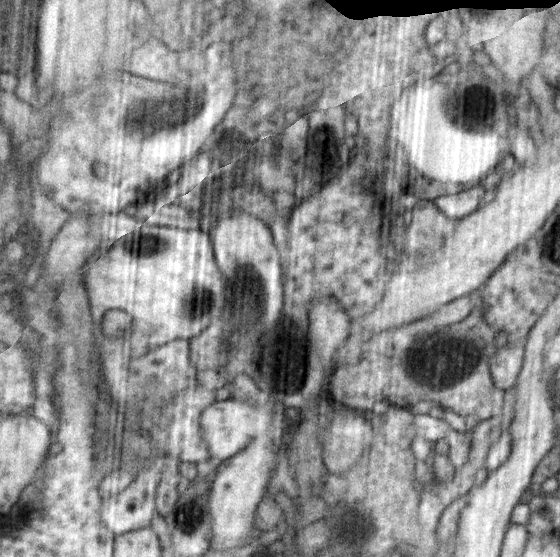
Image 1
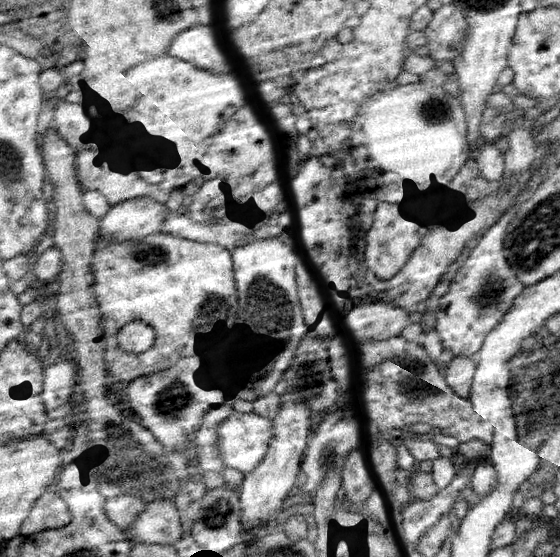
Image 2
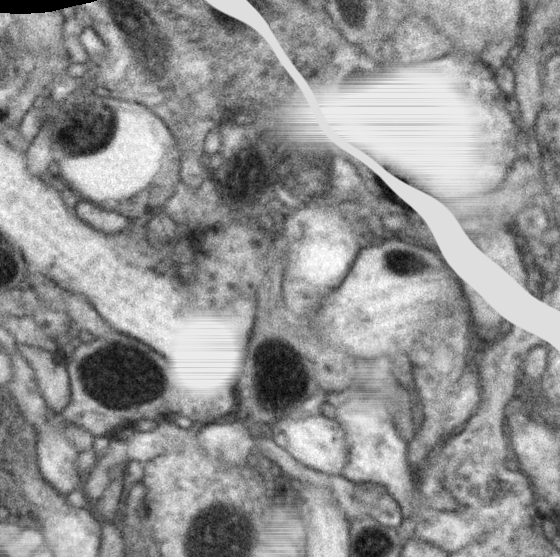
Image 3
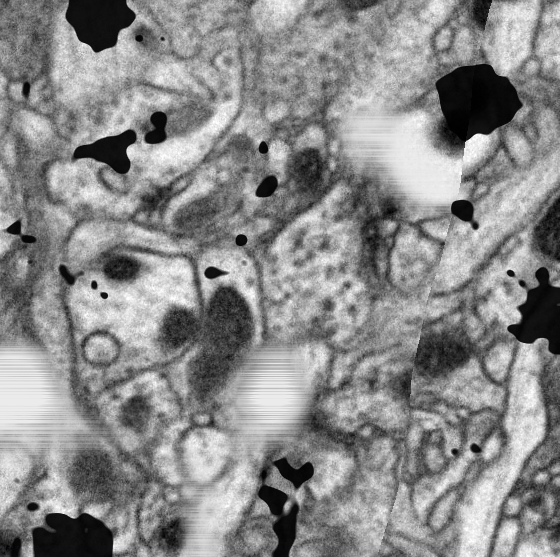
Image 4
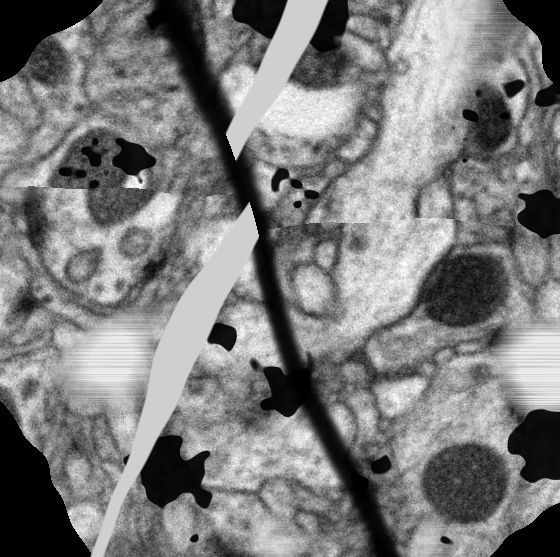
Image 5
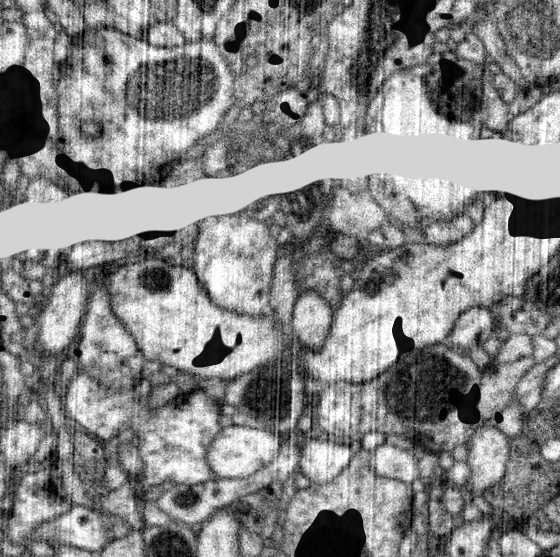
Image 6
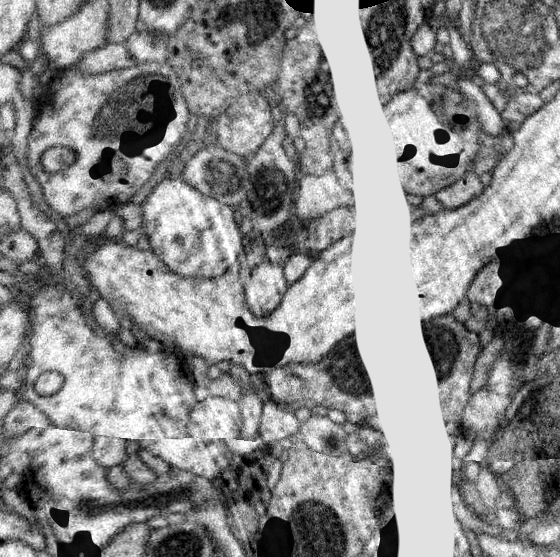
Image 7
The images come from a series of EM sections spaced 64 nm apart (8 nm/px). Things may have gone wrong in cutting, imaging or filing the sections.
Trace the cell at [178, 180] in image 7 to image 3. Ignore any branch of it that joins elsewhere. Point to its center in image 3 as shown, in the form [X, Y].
[319, 247]

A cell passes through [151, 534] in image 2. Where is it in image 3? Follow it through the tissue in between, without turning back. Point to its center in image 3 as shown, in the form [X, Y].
[373, 454]

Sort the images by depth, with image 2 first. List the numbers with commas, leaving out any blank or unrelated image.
2, 4, 1, 3, 6, 5, 7

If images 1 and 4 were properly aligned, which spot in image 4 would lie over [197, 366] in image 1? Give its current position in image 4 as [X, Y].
[179, 390]

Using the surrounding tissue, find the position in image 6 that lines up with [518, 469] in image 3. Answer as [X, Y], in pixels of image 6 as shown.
[32, 470]

